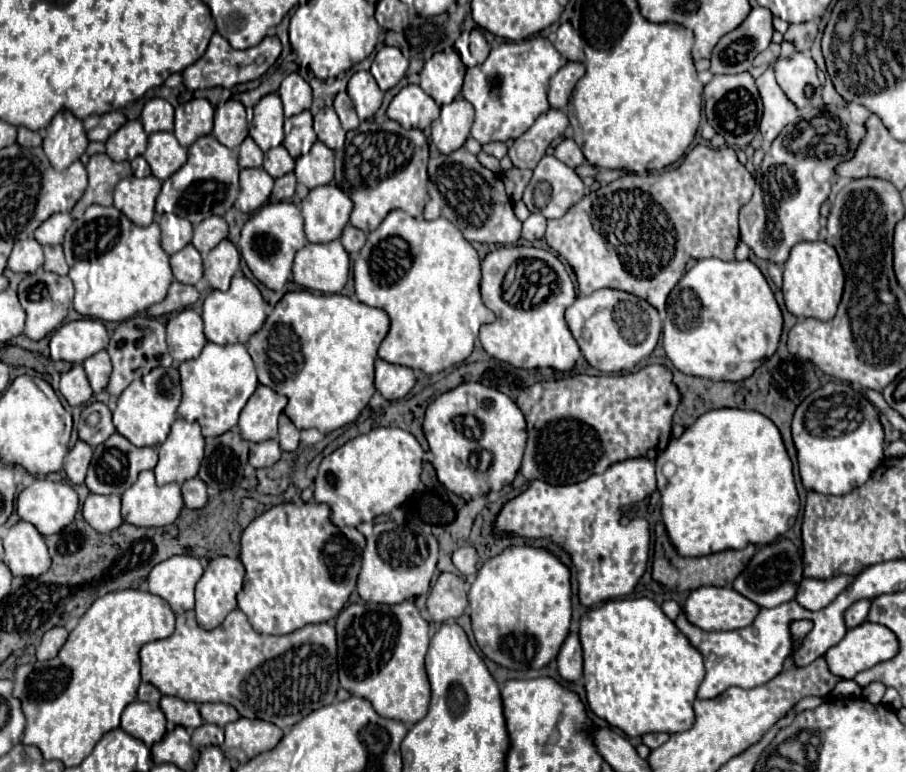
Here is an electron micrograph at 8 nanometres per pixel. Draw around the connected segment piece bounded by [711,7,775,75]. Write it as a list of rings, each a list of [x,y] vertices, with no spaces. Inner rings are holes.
[[[755,7],[747,19],[719,39],[711,53],[711,73],[743,73],[753,59],[765,51],[773,35],[773,15],[765,7]]]

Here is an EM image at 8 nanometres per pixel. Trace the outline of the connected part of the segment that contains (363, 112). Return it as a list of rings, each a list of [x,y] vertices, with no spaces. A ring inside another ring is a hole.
[[[357,71],[347,85],[347,93],[355,105],[355,111],[361,121],[371,119],[375,111],[381,107],[383,91],[369,71]]]

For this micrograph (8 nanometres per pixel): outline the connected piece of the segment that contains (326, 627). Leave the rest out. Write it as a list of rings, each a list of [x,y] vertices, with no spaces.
[[[235,609],[227,615],[223,625],[205,631],[195,623],[195,611],[177,615],[177,629],[171,637],[151,641],[141,649],[141,677],[153,683],[163,695],[181,697],[193,703],[227,703],[233,705],[241,717],[263,719],[281,729],[293,727],[311,711],[331,705],[339,689],[337,679],[337,639],[335,627],[329,623],[305,625],[289,635],[261,635],[257,633],[243,611]]]

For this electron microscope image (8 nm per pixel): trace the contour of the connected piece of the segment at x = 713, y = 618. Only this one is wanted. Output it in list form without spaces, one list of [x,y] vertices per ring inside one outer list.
[[[699,587],[683,605],[687,619],[705,631],[731,631],[749,627],[759,605],[727,587]]]

